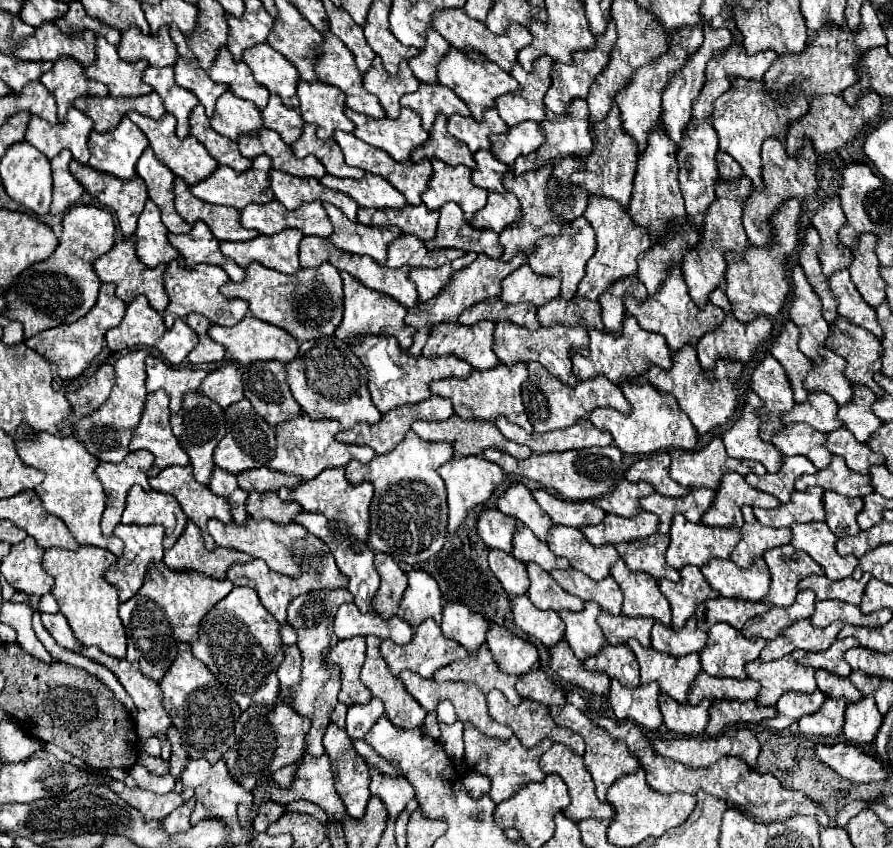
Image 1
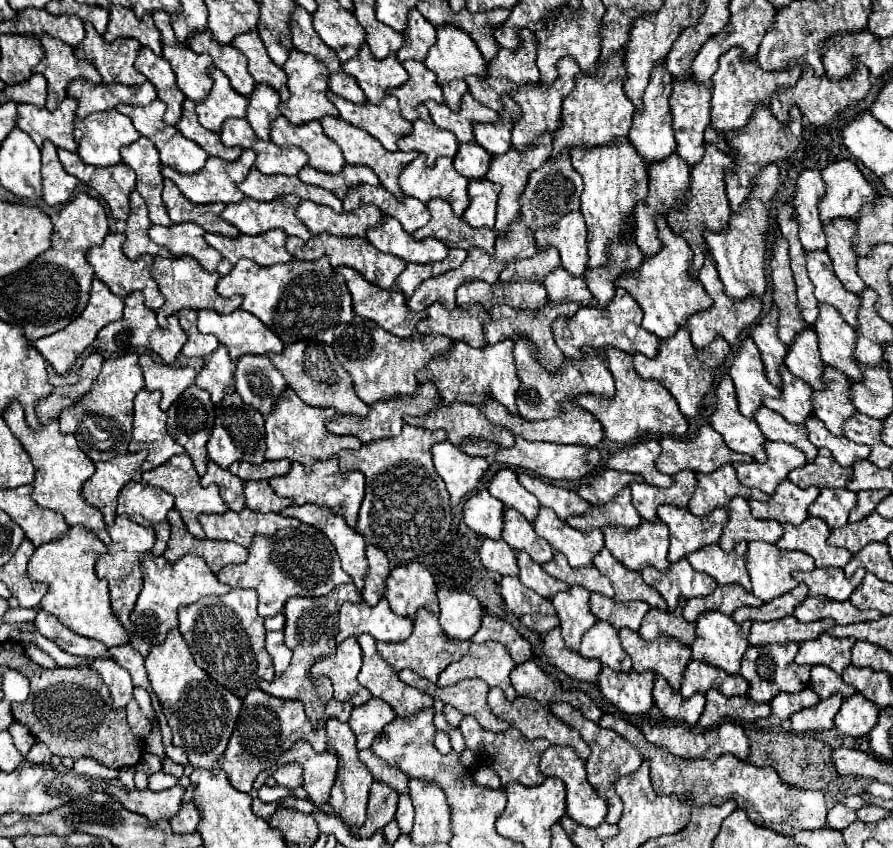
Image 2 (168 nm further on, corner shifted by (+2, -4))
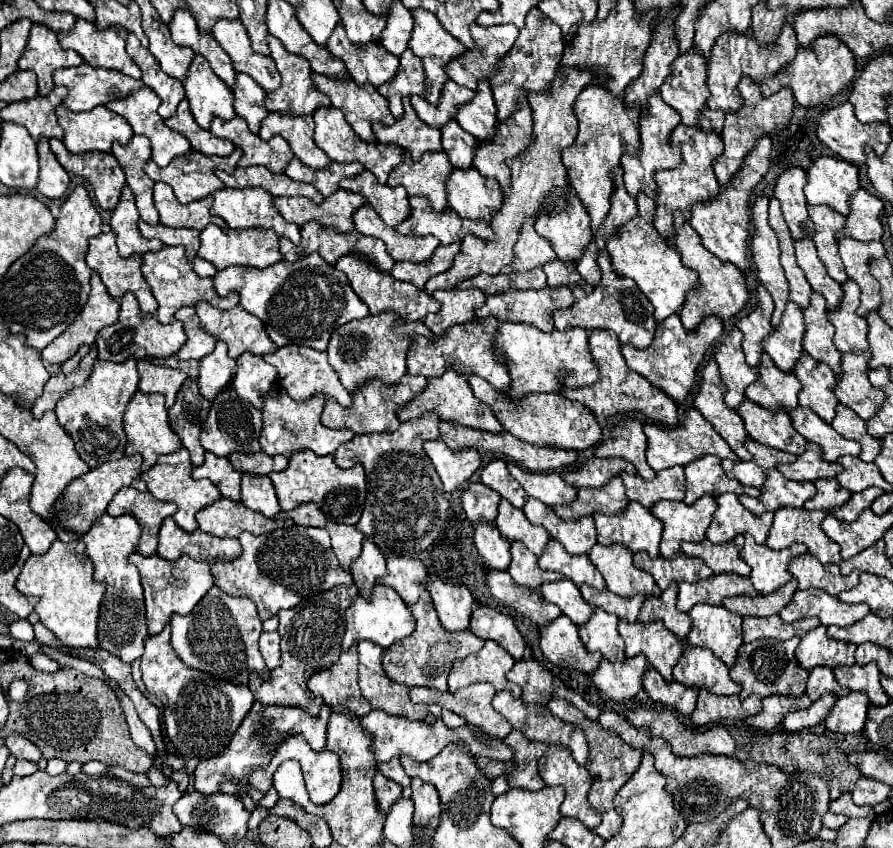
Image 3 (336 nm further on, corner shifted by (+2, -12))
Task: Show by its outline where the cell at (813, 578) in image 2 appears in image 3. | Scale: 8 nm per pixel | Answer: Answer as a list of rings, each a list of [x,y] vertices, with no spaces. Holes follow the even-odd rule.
[[[812,555],[796,557],[788,571],[796,577],[798,589],[824,589],[830,595],[840,595],[846,591],[846,581],[838,565],[820,565]]]

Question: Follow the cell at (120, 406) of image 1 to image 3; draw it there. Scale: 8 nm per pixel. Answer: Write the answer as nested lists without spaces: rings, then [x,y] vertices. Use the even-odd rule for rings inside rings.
[[[128,359],[124,363],[114,361],[96,361],[90,379],[84,387],[76,387],[56,403],[56,417],[60,425],[68,431],[68,435],[76,443],[78,455],[90,465],[102,465],[112,459],[124,457],[124,407],[128,399],[136,393],[140,383],[140,375],[136,369],[136,359]]]

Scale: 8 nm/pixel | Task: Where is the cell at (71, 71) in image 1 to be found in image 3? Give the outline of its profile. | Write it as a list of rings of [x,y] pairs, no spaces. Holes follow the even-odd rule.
[[[32,25],[30,39],[18,67],[24,71],[34,71],[38,77],[38,93],[48,95],[54,87],[54,71],[64,67],[78,67],[80,63],[84,63],[82,55],[76,51],[64,51],[54,31],[48,31],[48,27],[44,29],[42,25]]]

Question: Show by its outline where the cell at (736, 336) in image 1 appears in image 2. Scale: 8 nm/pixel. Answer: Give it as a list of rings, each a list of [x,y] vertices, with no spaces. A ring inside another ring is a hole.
[[[706,255],[706,261],[698,273],[698,279],[702,281],[706,293],[712,297],[714,305],[710,309],[704,309],[704,311],[698,311],[694,315],[688,317],[686,321],[686,327],[692,335],[692,343],[694,347],[706,347],[710,343],[710,339],[714,339],[716,335],[722,335],[728,343],[734,343],[738,339],[738,333],[744,329],[744,327],[750,327],[756,323],[756,319],[760,317],[762,313],[762,305],[760,305],[760,299],[758,297],[744,297],[744,299],[732,299],[724,293],[724,285],[718,277],[718,271],[716,271],[716,263],[712,263],[712,259]]]

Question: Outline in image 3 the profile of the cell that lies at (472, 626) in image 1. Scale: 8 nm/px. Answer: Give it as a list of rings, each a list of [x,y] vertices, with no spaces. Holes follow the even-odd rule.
[[[430,581],[428,591],[438,611],[440,623],[446,631],[464,631],[470,625],[474,609],[474,597],[464,585],[450,585],[442,581]]]

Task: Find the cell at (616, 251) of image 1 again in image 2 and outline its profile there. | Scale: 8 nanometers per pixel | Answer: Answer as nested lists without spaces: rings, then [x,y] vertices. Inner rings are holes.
[[[616,139],[614,145],[598,147],[572,147],[572,167],[584,179],[584,191],[580,195],[582,215],[588,225],[588,267],[602,267],[608,263],[606,247],[622,235],[630,233],[628,215],[634,213],[636,201],[646,197],[648,177],[644,159],[632,147],[628,139]]]

